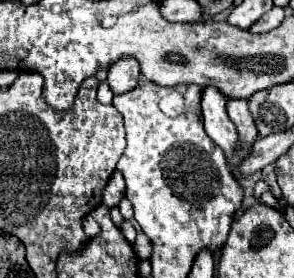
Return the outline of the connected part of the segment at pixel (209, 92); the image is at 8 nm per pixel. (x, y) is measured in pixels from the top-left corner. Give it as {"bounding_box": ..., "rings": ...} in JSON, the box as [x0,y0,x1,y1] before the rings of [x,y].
{"bounding_box":[202,88,250,168],"rings":[[[204,88],[202,90],[204,130],[224,150],[226,158],[236,168],[236,164],[242,160],[242,156],[248,154],[250,148],[244,148],[240,152],[234,148],[234,144],[238,142],[238,132],[236,132],[236,126],[232,124],[232,120],[228,118],[226,104],[228,104],[228,98],[222,96],[216,88]]]}

